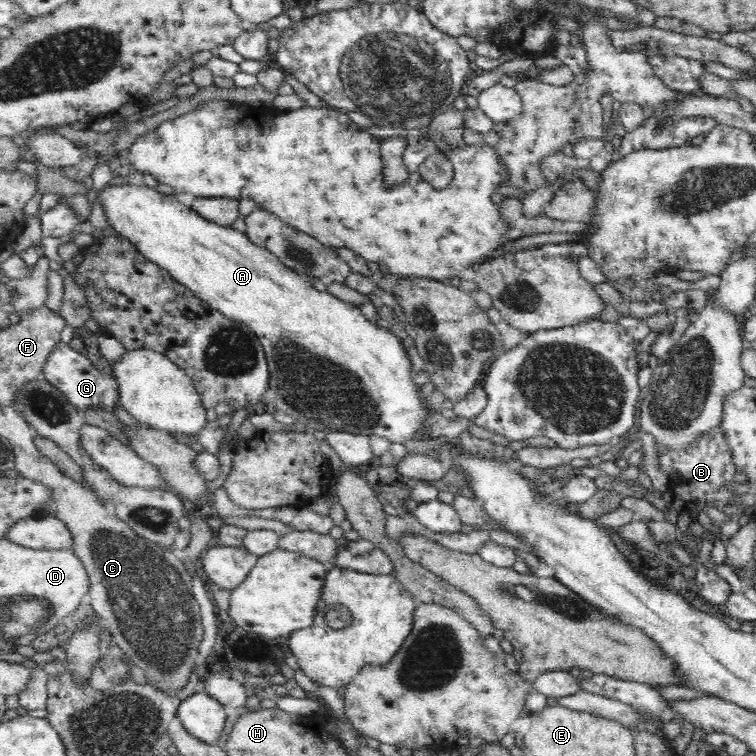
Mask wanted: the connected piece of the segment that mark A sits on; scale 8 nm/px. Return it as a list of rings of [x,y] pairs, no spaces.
[[[119,181],[109,183],[100,192],[100,201],[108,213],[108,219],[112,233],[120,233],[126,236],[128,240],[148,259],[165,268],[180,284],[189,288],[198,298],[207,302],[212,310],[221,312],[224,316],[232,320],[246,323],[252,330],[253,334],[261,344],[265,351],[268,366],[270,366],[270,378],[268,378],[268,398],[272,396],[274,400],[275,410],[280,410],[288,416],[292,416],[295,421],[300,422],[305,426],[308,432],[325,431],[344,431],[349,433],[356,433],[371,436],[381,436],[386,438],[390,443],[402,443],[417,440],[431,440],[427,432],[425,432],[425,422],[430,415],[434,414],[428,404],[426,398],[420,392],[420,385],[414,383],[414,374],[411,372],[412,363],[406,349],[404,349],[404,342],[402,338],[393,332],[382,328],[380,324],[371,322],[357,307],[351,302],[340,300],[337,296],[330,294],[327,290],[317,290],[303,275],[299,275],[296,271],[286,266],[280,259],[267,251],[265,248],[256,246],[250,237],[243,232],[240,232],[232,227],[220,226],[214,222],[210,222],[198,215],[191,207],[186,207],[182,202],[177,200],[177,195],[162,194],[156,191],[156,188],[147,187],[145,184],[141,186],[136,185],[122,185]]]

